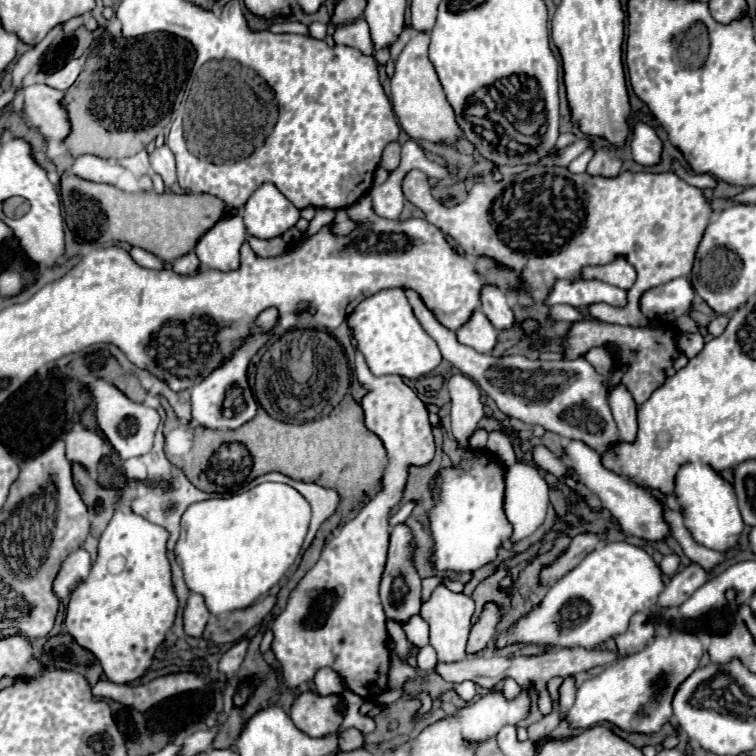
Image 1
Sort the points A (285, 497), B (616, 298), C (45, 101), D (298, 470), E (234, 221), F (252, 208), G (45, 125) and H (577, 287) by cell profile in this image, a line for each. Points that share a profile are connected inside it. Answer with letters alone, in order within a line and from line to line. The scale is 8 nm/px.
A
B H
C G
D
E
F

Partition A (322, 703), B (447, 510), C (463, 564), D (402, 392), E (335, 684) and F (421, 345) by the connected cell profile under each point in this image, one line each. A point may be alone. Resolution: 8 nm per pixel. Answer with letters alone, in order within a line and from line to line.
A
B C
D
E
F

